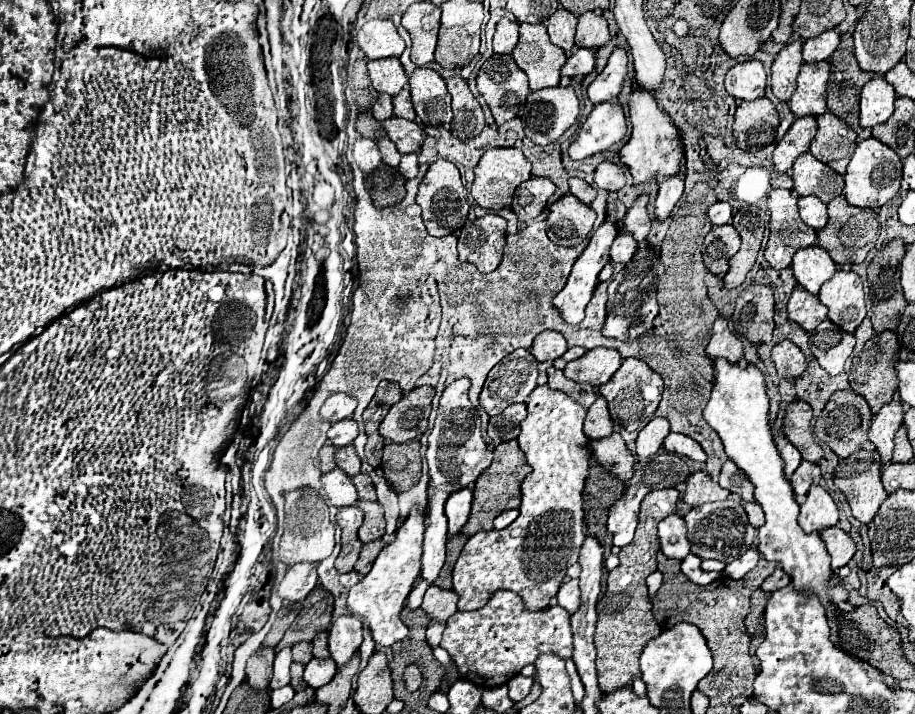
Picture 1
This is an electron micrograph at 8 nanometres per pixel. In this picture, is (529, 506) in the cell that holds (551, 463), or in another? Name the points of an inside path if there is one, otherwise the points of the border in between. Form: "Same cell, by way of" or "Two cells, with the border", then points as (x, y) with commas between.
Same cell, by way of (542, 483)

